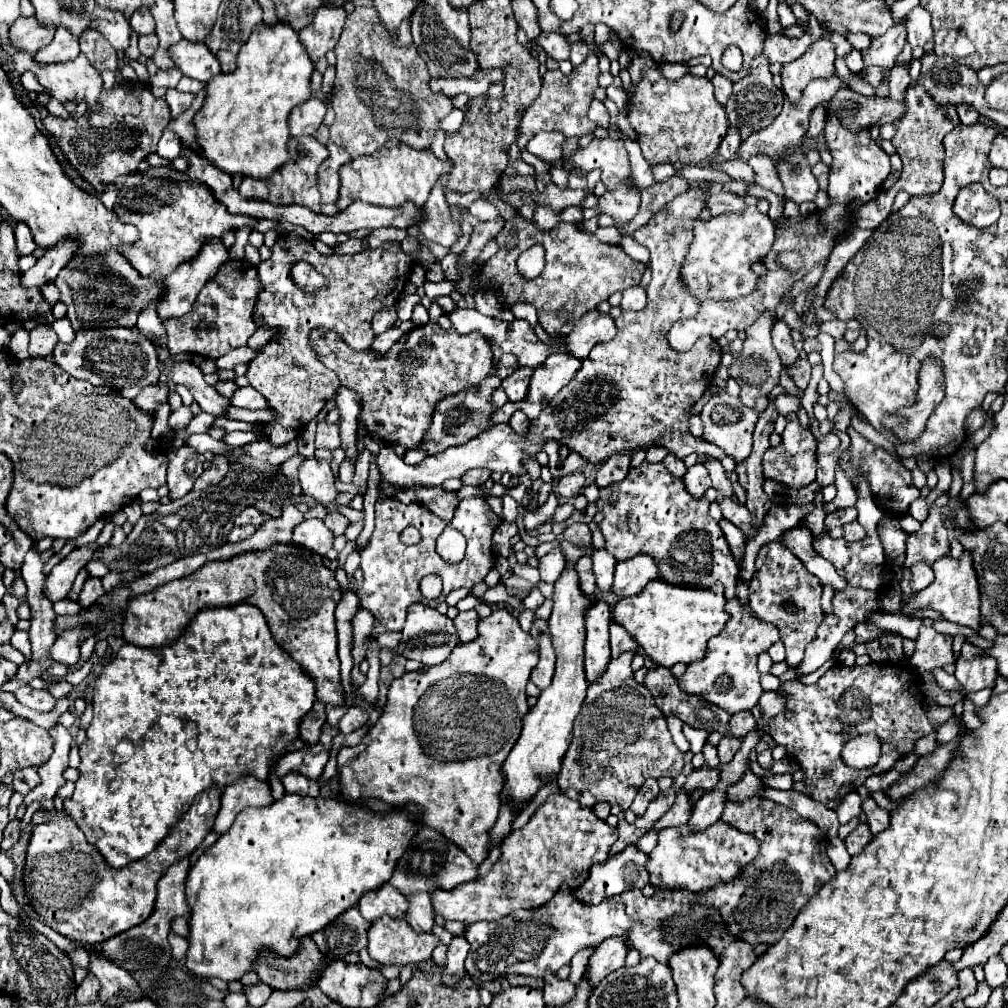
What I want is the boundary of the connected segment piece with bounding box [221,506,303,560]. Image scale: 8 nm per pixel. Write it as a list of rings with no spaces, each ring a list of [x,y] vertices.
[[[285,506],[283,514],[279,518],[265,520],[257,532],[237,544],[227,544],[221,548],[221,560],[231,560],[243,552],[255,552],[255,550],[267,550],[275,544],[289,544],[293,528],[303,522],[303,514],[295,506]]]

